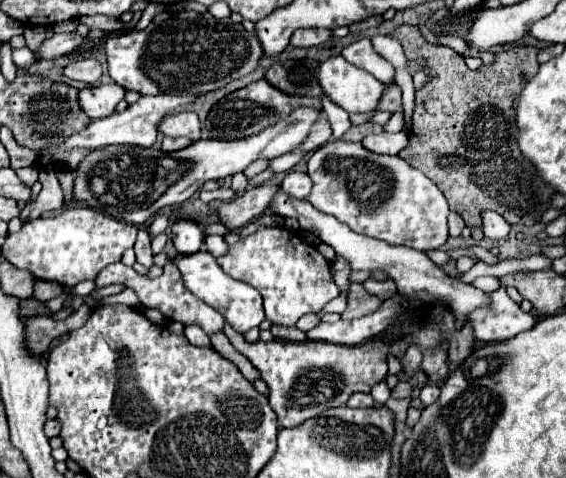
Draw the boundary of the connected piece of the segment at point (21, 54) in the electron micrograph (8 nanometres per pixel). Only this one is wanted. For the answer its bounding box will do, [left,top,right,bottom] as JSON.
[18,47,36,69]

